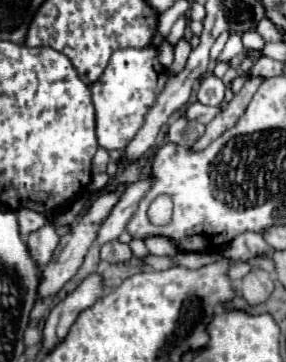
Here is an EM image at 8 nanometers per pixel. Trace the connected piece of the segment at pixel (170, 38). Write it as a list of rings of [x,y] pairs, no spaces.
[[[179,17],[177,21],[175,21],[175,25],[171,27],[171,31],[169,31],[169,35],[165,35],[167,37],[167,43],[171,43],[173,47],[179,43],[179,39],[183,37],[183,33],[185,33],[185,27],[187,27],[187,19],[185,17]]]

